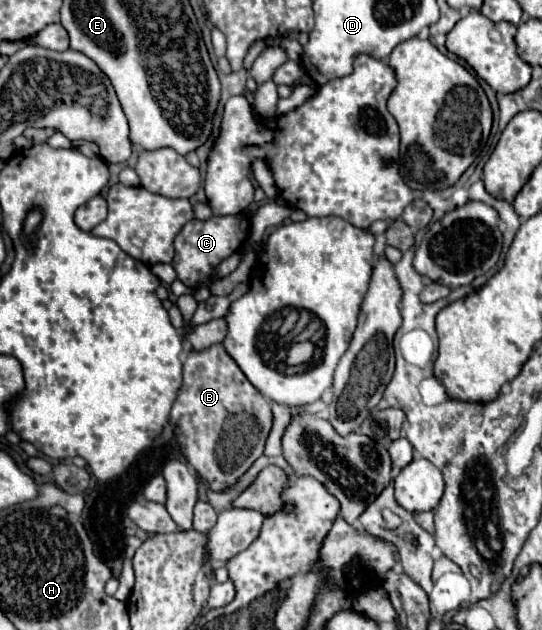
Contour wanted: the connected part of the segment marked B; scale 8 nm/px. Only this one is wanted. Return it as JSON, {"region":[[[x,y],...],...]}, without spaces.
{"region":[[[222,343],[202,351],[188,351],[184,385],[172,405],[170,423],[174,425],[180,453],[212,491],[226,491],[264,455],[272,421],[270,401],[246,379]]]}

